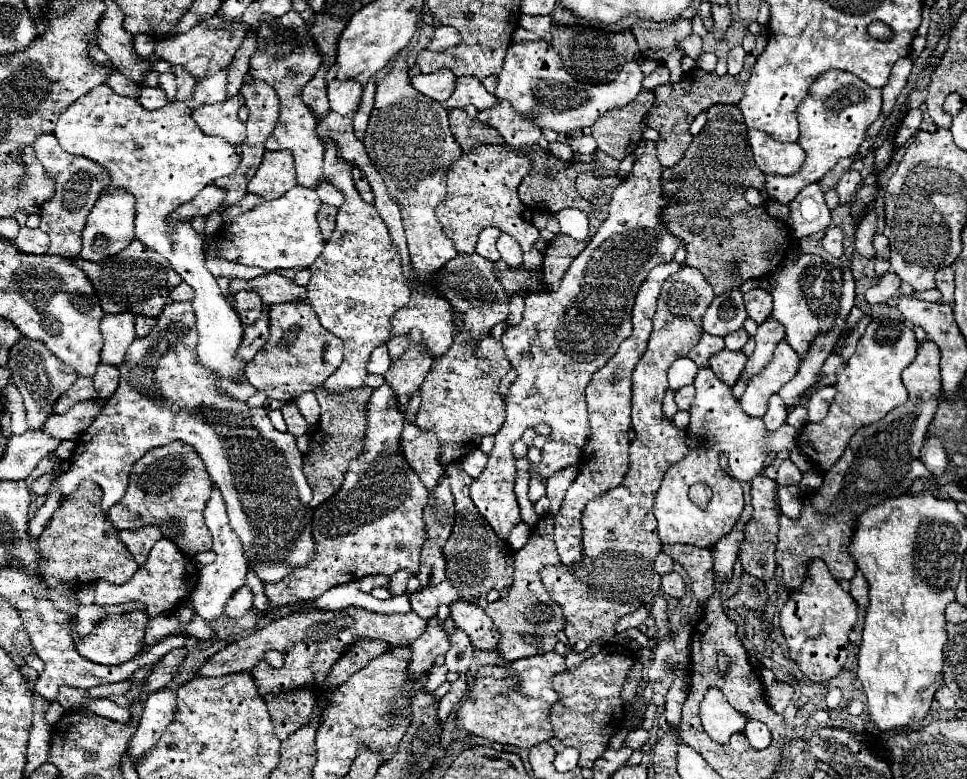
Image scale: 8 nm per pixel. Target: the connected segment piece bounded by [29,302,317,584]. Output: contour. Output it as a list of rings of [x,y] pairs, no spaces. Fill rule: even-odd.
[[[191,302],[167,304],[149,336],[137,338],[135,346],[129,348],[129,362],[141,362],[141,368],[129,367],[129,362],[121,366],[119,390],[79,438],[79,446],[65,440],[51,455],[55,462],[53,472],[61,476],[55,480],[57,488],[51,484],[45,506],[29,520],[29,534],[41,536],[51,514],[61,504],[61,494],[69,496],[85,480],[101,486],[101,510],[107,514],[123,498],[131,468],[147,450],[183,440],[199,452],[213,484],[221,490],[231,528],[243,544],[247,566],[263,584],[281,582],[295,568],[313,560],[317,548],[311,530],[313,508],[309,506],[313,492],[303,476],[303,454],[297,448],[297,436],[275,430],[263,408],[247,408],[243,402],[219,392],[219,378],[197,362],[197,342],[199,334]],[[143,348],[151,350],[149,354],[145,350],[145,358]],[[69,458],[71,466],[62,474],[69,465],[63,460]]]

